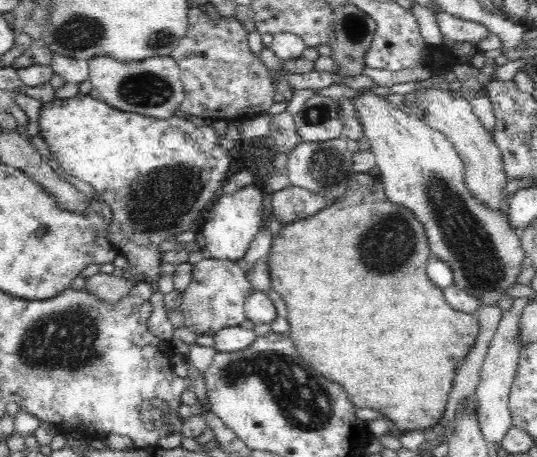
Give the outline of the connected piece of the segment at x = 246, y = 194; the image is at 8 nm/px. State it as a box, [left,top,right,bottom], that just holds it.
[199,183,263,262]

